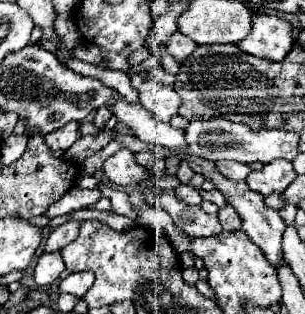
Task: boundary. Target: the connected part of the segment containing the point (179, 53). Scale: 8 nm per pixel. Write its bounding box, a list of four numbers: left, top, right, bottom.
[167,33,195,63]

